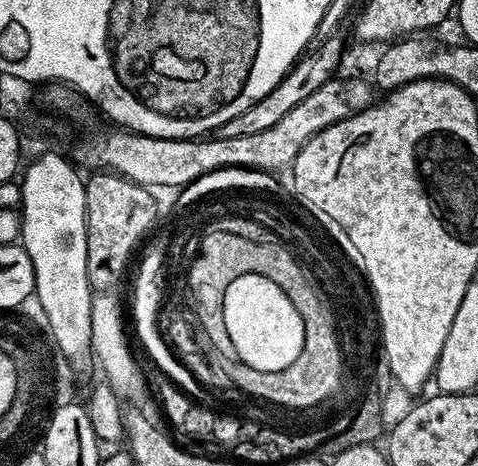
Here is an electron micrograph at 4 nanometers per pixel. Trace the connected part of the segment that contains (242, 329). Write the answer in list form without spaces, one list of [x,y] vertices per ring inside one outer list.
[[[246,274],[237,276],[223,297],[222,316],[225,328],[232,337],[238,361],[249,368],[282,372],[294,363],[295,355],[301,352],[303,325],[295,306],[289,304],[287,293],[279,290],[265,276]]]

